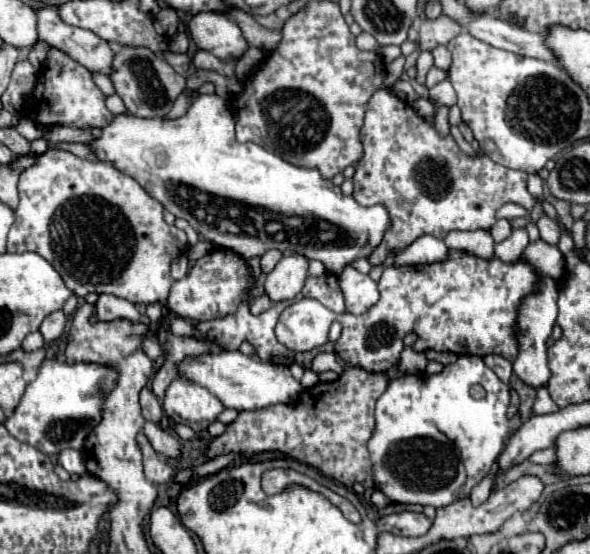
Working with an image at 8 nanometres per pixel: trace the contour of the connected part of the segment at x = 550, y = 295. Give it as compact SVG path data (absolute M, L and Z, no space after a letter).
M542 276L542 278L540 278L540 292L530 294L530 296L522 302L520 314L518 314L520 354L518 354L518 358L514 360L514 374L516 374L524 384L532 386L534 390L538 390L538 388L542 388L542 386L548 386L548 378L552 376L550 370L548 370L548 364L546 364L546 340L550 338L552 328L554 328L554 324L556 324L556 314L558 314L556 300L558 300L558 288L556 288L554 280L548 278L548 276Z

